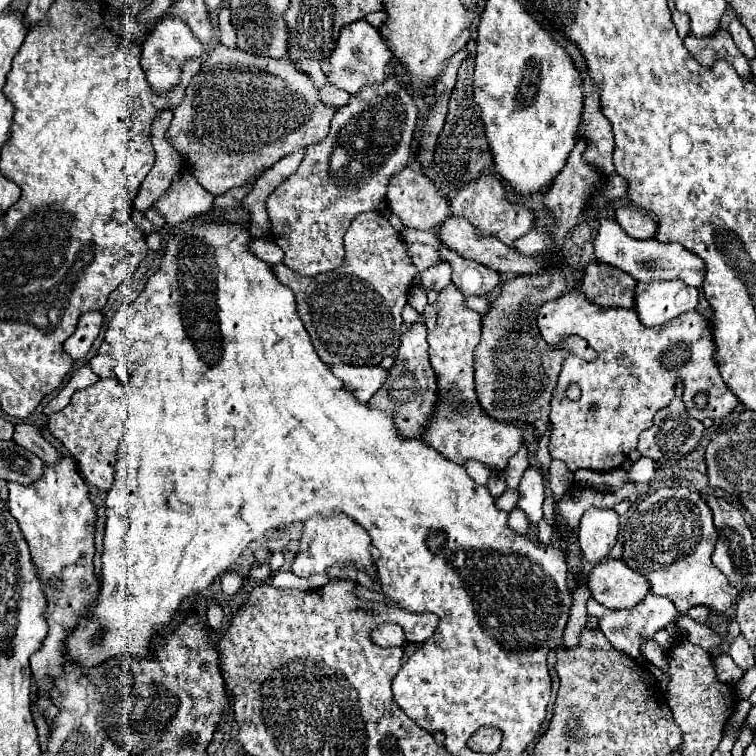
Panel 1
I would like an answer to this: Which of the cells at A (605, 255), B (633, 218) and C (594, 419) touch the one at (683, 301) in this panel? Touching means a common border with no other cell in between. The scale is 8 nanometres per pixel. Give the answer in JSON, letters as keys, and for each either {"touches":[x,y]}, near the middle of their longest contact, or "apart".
{"A":{"touches":[670,280]},"B":"apart","C":{"touches":[662,323]}}

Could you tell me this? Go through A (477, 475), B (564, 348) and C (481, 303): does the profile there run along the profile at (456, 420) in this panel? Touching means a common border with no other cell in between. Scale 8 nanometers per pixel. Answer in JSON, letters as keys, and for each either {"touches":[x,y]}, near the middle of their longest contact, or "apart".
{"A":{"touches":[479,463]},"B":{"touches":[474,382]},"C":{"touches":[472,309]}}

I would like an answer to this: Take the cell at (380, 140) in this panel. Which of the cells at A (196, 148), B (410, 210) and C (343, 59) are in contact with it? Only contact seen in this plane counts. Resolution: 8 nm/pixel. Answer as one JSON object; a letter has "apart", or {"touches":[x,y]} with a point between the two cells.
{"A":{"touches":[328,131]},"B":{"touches":[387,184]},"C":{"touches":[371,84]}}

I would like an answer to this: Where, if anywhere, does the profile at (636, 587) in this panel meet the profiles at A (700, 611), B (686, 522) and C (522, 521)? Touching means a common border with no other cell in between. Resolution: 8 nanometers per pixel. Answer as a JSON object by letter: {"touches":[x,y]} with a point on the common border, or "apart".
{"A":"apart","B":{"touches":[637,572]},"C":"apart"}

